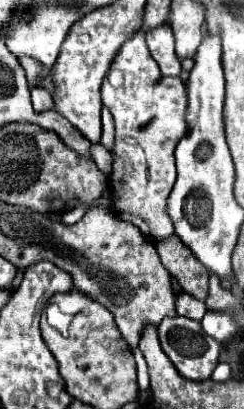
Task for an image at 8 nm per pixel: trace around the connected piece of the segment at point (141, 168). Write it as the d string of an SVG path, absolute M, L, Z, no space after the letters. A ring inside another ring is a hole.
M137 31L109 65L101 83L101 101L115 119L115 149L111 187L117 195L115 211L123 221L139 227L151 241L173 235L173 223L165 213L165 199L175 183L175 145L187 131L187 91L179 77L163 77Z

